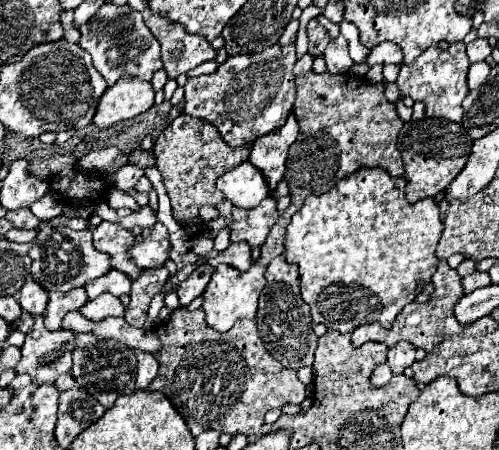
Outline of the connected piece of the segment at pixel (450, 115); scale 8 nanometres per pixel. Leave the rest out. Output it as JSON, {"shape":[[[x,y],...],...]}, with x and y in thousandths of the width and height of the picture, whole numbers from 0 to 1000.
{"shape":[[[926,91],[898,100],[898,109],[862,104],[834,131],[834,140],[806,144],[798,167],[798,198],[806,220],[826,216],[830,224],[846,224],[854,233],[854,260],[890,260],[902,269],[922,273],[926,269],[926,224],[938,211],[934,189],[934,162],[938,162],[942,136],[934,127],[934,100]]]}

